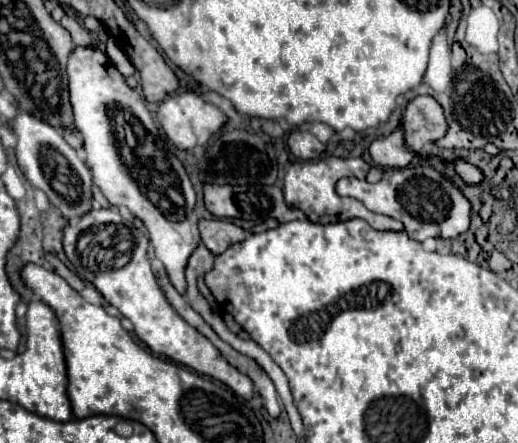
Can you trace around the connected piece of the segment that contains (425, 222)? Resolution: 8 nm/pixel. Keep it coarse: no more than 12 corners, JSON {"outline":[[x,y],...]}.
{"outline":[[429,165],[341,179],[337,193],[415,241],[457,237],[471,205]]}

